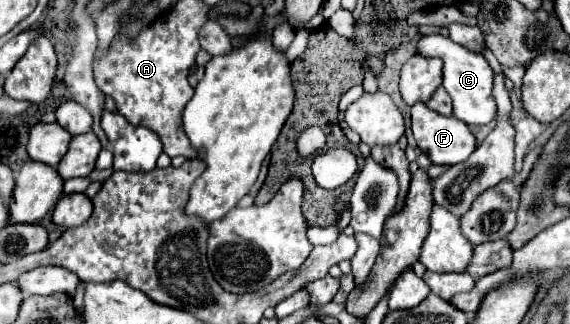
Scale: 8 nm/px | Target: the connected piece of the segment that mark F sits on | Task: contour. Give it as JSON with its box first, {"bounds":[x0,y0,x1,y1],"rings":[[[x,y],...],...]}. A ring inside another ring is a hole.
{"bounds":[411,103,477,165],"rings":[[[415,103],[411,107],[411,129],[413,129],[413,137],[417,141],[417,147],[435,165],[457,165],[457,163],[463,163],[477,147],[475,135],[469,131],[469,127],[463,121],[459,121],[455,117],[443,117],[443,115],[439,117],[425,103]]]}

